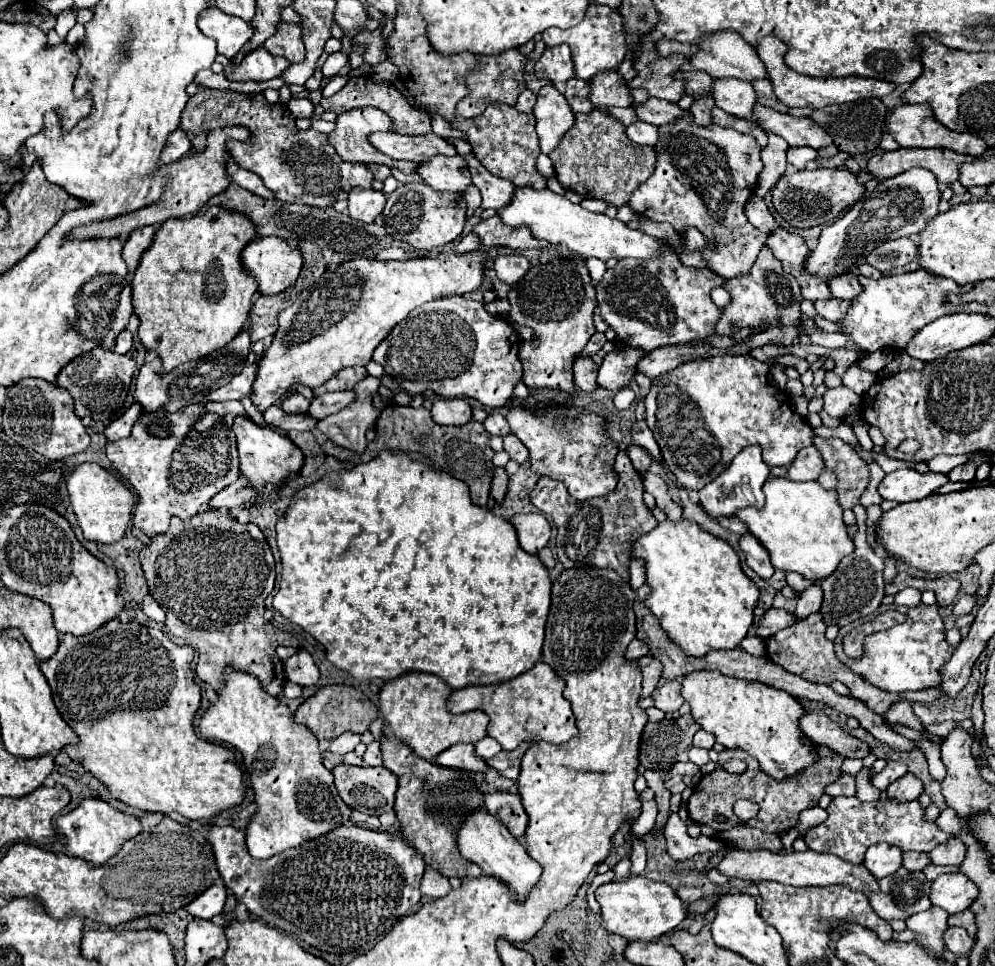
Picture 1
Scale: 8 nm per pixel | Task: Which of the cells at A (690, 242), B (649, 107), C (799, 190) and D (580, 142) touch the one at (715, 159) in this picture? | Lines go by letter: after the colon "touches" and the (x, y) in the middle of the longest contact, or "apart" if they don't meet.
A: touches (701, 234)
B: touches (673, 119)
C: apart
D: touches (649, 175)

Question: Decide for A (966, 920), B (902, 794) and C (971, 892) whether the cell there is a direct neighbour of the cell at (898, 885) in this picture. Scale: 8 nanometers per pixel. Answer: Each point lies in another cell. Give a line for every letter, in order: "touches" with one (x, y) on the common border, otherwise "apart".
A: apart
B: apart
C: touches (929, 894)

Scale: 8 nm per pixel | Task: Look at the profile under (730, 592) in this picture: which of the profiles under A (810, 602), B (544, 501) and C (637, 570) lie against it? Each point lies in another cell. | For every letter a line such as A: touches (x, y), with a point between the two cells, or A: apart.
A: apart
B: touches (641, 535)
C: touches (644, 565)

